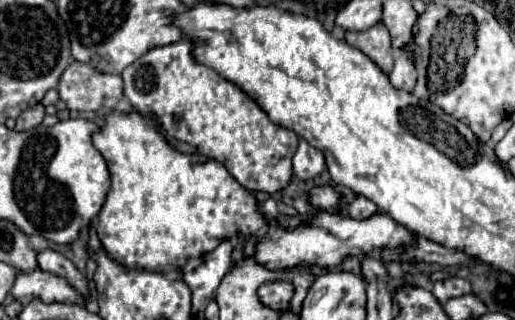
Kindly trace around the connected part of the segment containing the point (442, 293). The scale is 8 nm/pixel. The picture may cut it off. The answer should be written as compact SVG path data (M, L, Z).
M449 277L445 281L437 281L433 285L433 295L445 303L451 297L461 297L467 295L471 291L471 283L467 279L459 279L459 277Z

